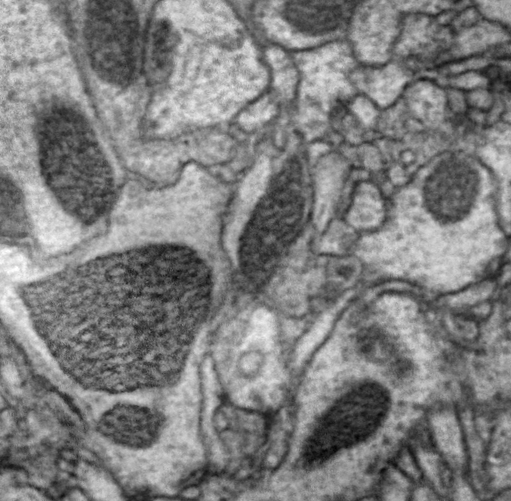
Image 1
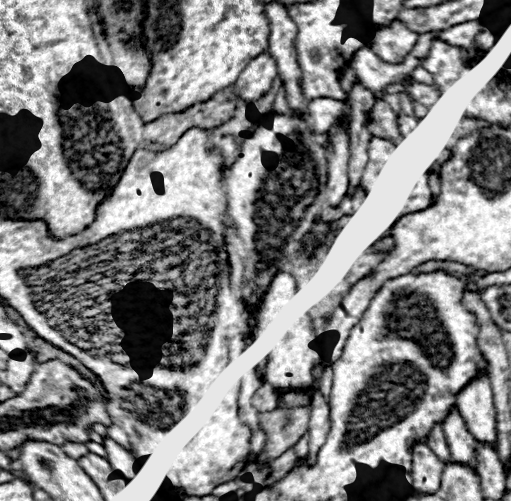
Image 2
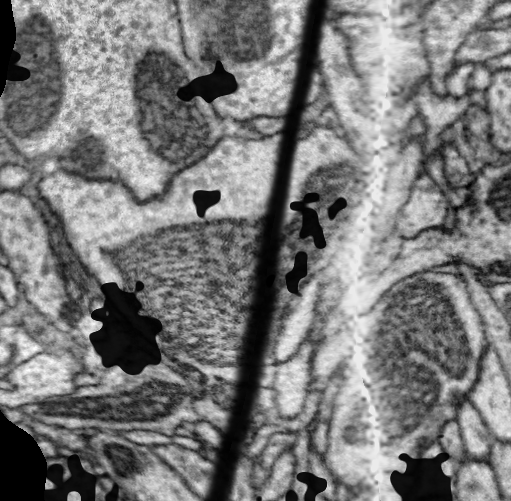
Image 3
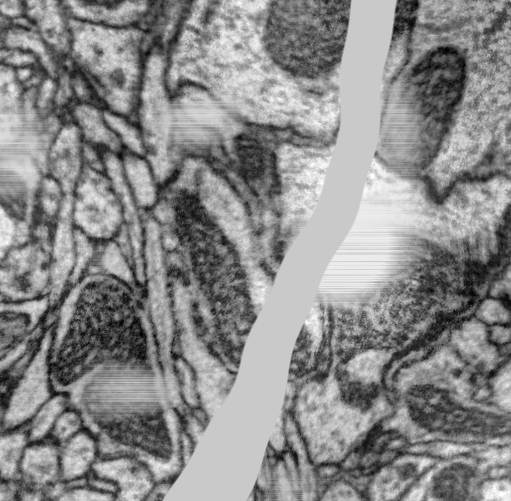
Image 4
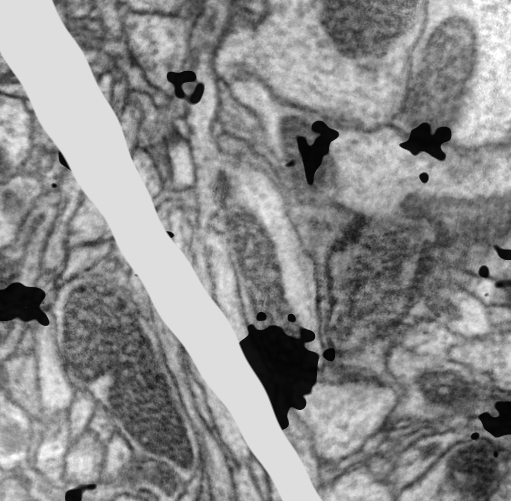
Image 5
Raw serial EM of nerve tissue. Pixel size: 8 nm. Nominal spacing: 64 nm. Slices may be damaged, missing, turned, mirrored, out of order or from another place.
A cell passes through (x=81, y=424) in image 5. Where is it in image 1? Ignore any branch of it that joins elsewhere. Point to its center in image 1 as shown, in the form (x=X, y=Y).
(x=434, y=473)

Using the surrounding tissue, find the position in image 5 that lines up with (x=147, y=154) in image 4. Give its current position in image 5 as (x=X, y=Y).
(x=189, y=134)

